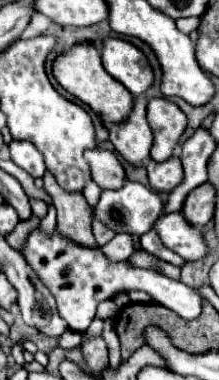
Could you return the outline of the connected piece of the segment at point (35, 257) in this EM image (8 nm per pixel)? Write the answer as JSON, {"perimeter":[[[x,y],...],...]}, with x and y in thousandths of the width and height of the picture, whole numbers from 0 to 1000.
{"perimeter":[[[160,605],[123,632],[105,674],[123,695],[169,716],[187,742],[251,779],[279,837],[315,853],[324,868],[370,879],[406,863],[416,842],[434,837],[443,800],[470,789],[498,789],[553,758],[571,758],[580,768],[598,763],[671,768],[680,779],[717,784],[753,811],[808,821],[808,832],[826,832],[836,842],[890,842],[927,811],[927,779],[909,774],[909,763],[854,758],[836,742],[781,737],[753,721],[726,721],[671,705],[607,705],[580,689],[516,695],[470,674],[452,653],[443,658],[370,653],[315,632],[288,632],[269,611],[251,611],[242,621],[215,621],[187,605]]]}

